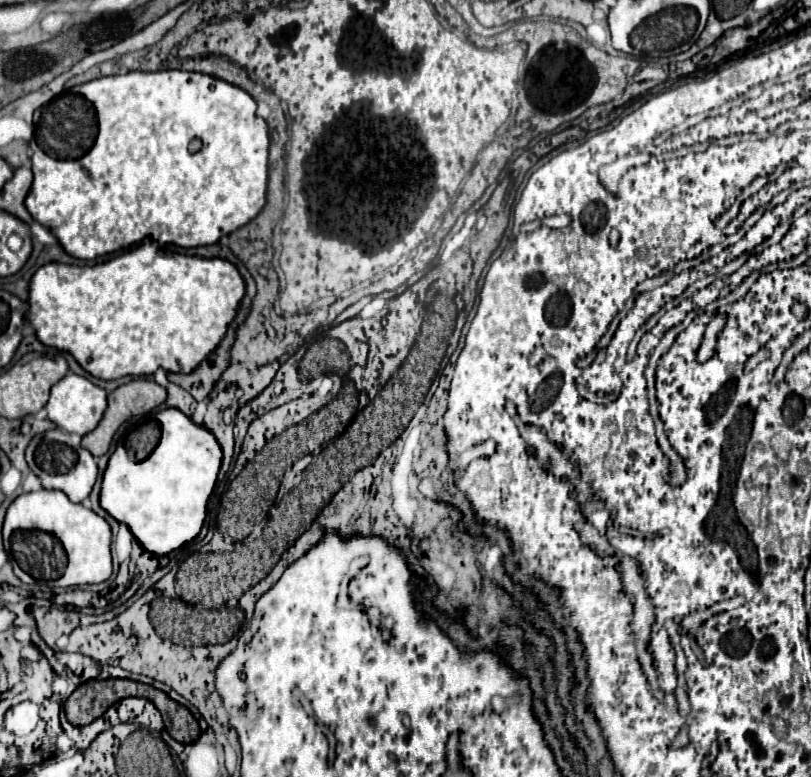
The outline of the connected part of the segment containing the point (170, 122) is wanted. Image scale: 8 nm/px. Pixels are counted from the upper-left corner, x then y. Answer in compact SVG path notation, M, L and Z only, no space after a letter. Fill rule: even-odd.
M130 71L126 75L116 77L100 77L88 81L84 85L74 87L68 95L58 95L52 99L40 115L34 133L34 151L32 151L32 171L34 183L26 197L26 209L34 217L34 221L48 227L66 253L78 259L94 259L98 255L108 255L120 249L128 249L134 243L144 239L152 239L160 245L172 243L180 247L200 247L214 245L220 237L230 235L242 225L250 223L266 205L266 189L268 189L268 147L270 147L270 131L268 123L262 117L256 117L256 101L240 87L216 79L206 73L190 73L190 71ZM198 137L202 141L200 151L190 153L188 143Z

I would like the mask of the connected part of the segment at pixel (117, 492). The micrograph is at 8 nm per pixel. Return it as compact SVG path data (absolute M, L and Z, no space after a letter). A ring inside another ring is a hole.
M178 409L156 413L156 421L162 431L160 443L144 461L132 461L124 445L116 447L102 477L100 505L118 523L130 527L146 551L166 555L200 533L208 497L216 485L222 449L208 429L194 425Z

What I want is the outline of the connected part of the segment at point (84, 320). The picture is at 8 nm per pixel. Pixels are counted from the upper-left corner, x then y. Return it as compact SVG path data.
M148 241L98 265L48 263L40 267L30 281L30 321L44 345L72 353L98 379L154 375L160 367L168 373L188 375L226 337L244 293L246 283L234 263L220 257L204 259L162 251Z

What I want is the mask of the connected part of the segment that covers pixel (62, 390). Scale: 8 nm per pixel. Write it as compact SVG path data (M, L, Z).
M68 373L62 381L58 381L52 387L50 399L46 403L48 419L52 423L56 423L60 429L64 429L68 433L76 433L76 435L86 435L90 431L94 431L98 427L98 423L102 421L106 409L108 409L106 391L102 387L94 385L90 379L76 375L76 373Z

